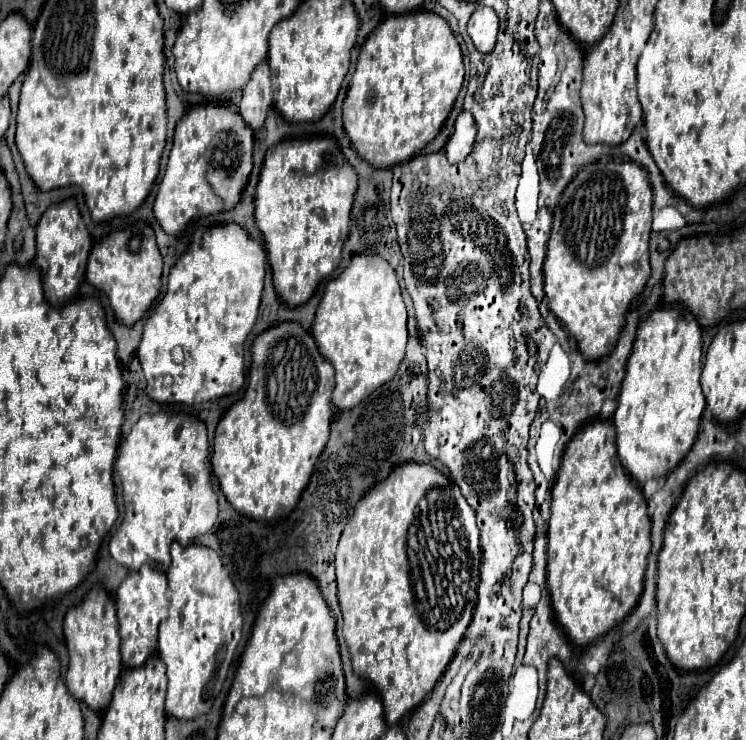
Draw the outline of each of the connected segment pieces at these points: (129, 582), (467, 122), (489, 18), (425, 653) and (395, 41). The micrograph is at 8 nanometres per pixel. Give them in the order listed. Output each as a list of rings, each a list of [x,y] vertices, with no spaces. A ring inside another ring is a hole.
[[[146,564],[138,572],[128,572],[116,592],[116,612],[120,622],[120,638],[122,638],[122,662],[126,668],[134,668],[156,650],[158,642],[158,624],[166,618],[170,604],[170,590],[166,574],[154,570]]]
[[[464,110],[458,118],[456,118],[456,124],[454,124],[454,132],[446,144],[446,154],[448,154],[448,160],[452,164],[456,162],[462,162],[468,152],[472,150],[472,144],[474,144],[474,138],[476,138],[476,124],[474,124],[474,116],[472,112]]]
[[[480,8],[468,22],[468,34],[478,52],[492,52],[498,36],[498,16],[490,8]]]
[[[402,462],[398,464],[386,480],[374,484],[362,500],[358,500],[354,514],[346,528],[342,530],[338,550],[336,550],[336,580],[338,580],[338,600],[344,616],[342,632],[352,656],[352,666],[354,672],[360,674],[362,678],[368,678],[376,692],[382,698],[384,704],[384,714],[388,724],[398,724],[404,714],[408,714],[414,706],[422,704],[422,700],[428,696],[428,692],[434,688],[438,678],[444,674],[446,666],[450,664],[470,620],[472,612],[476,606],[476,586],[478,586],[478,570],[480,570],[480,544],[478,544],[478,528],[476,528],[476,512],[470,508],[470,504],[464,500],[460,488],[442,472],[438,472],[430,464],[420,464],[420,462]]]
[[[416,10],[408,14],[392,14],[376,26],[360,48],[358,66],[352,76],[344,106],[344,130],[350,136],[356,152],[374,164],[374,168],[392,168],[418,154],[428,142],[436,138],[446,122],[454,100],[462,88],[464,64],[460,46],[444,18],[438,14]]]

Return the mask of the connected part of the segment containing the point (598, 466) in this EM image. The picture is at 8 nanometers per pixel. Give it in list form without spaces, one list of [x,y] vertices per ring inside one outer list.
[[[594,420],[578,428],[568,442],[556,482],[548,522],[546,584],[558,624],[580,646],[592,644],[614,624],[622,622],[638,602],[644,586],[646,558],[650,554],[650,516],[640,484],[624,470],[616,454],[616,432],[610,420]]]

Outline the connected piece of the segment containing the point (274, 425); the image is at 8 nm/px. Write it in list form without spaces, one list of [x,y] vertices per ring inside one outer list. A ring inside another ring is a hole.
[[[280,322],[268,330],[264,330],[262,334],[256,336],[254,344],[252,344],[252,364],[250,364],[250,370],[248,370],[248,388],[246,388],[246,394],[242,400],[234,402],[228,412],[224,414],[224,418],[218,422],[216,426],[216,434],[214,434],[214,446],[212,446],[212,456],[210,456],[210,466],[212,466],[212,472],[214,476],[218,478],[220,482],[220,488],[226,496],[226,500],[234,506],[234,510],[238,510],[240,514],[252,518],[252,520],[272,520],[272,518],[282,518],[282,516],[288,516],[298,500],[300,500],[300,494],[302,490],[306,488],[310,476],[312,476],[312,470],[314,470],[314,464],[318,460],[318,456],[322,454],[326,442],[328,442],[328,432],[330,432],[330,420],[332,420],[332,390],[334,390],[334,366],[320,354],[312,334],[308,330],[302,328],[300,322]]]

